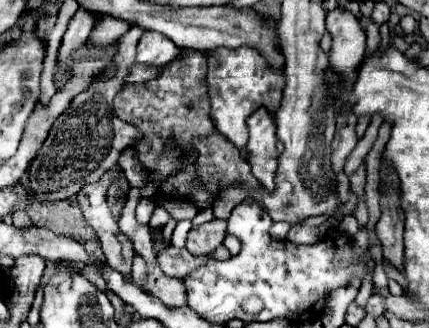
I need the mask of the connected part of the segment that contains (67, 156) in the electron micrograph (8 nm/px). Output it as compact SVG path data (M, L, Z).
M132 27L118 43L118 55L114 59L116 69L106 73L104 81L98 81L90 85L88 91L80 93L72 105L56 119L52 125L42 149L34 157L34 161L28 167L28 179L30 189L34 193L34 199L40 203L56 201L56 199L70 199L74 197L84 185L96 183L104 171L108 171L112 165L116 165L118 155L124 147L130 147L136 139L142 137L142 133L134 127L124 123L116 117L112 109L112 101L116 93L124 85L124 77L128 69L134 65L136 57L136 45L146 29Z

